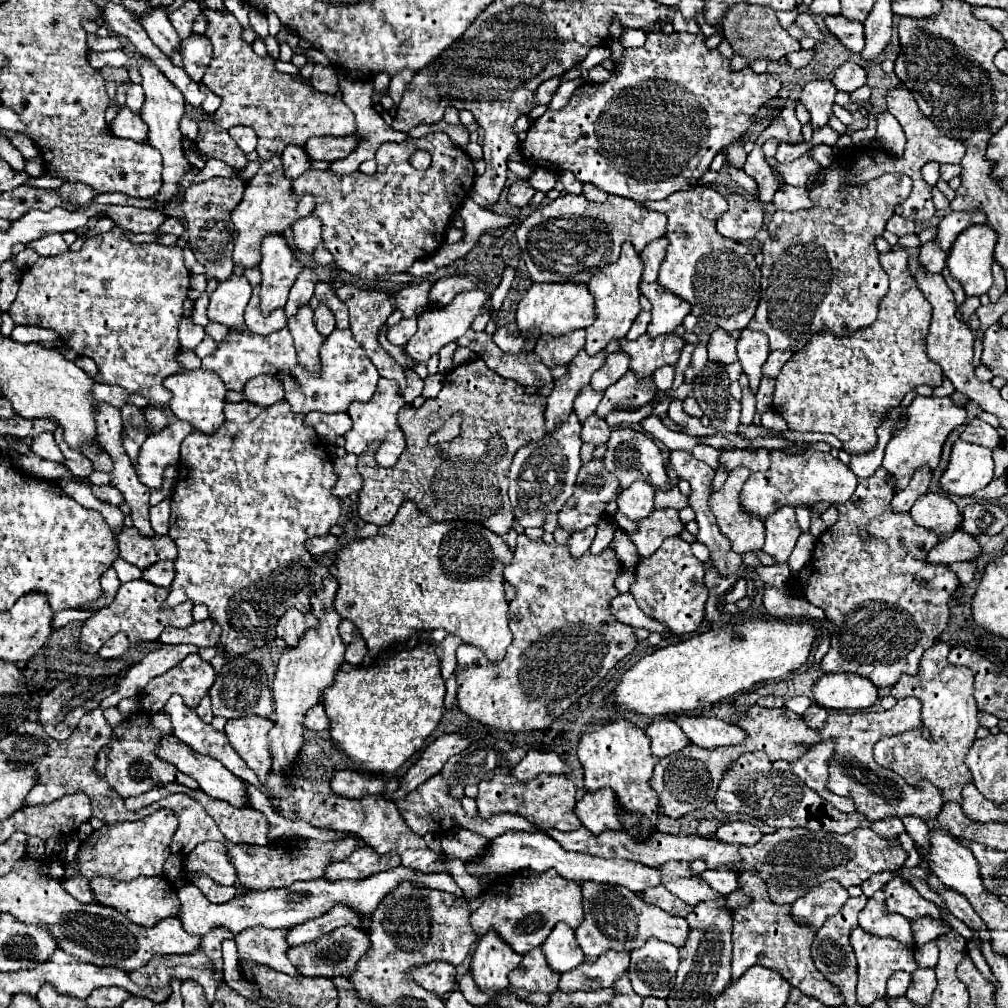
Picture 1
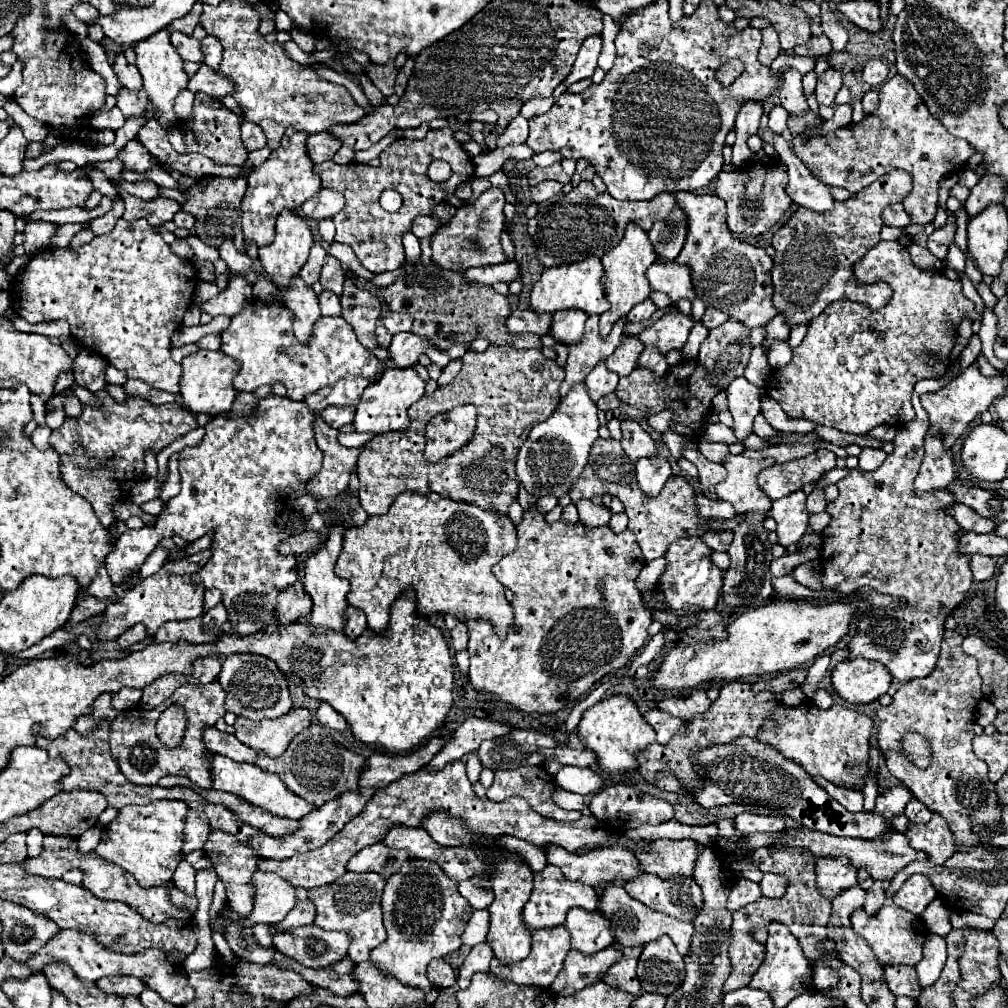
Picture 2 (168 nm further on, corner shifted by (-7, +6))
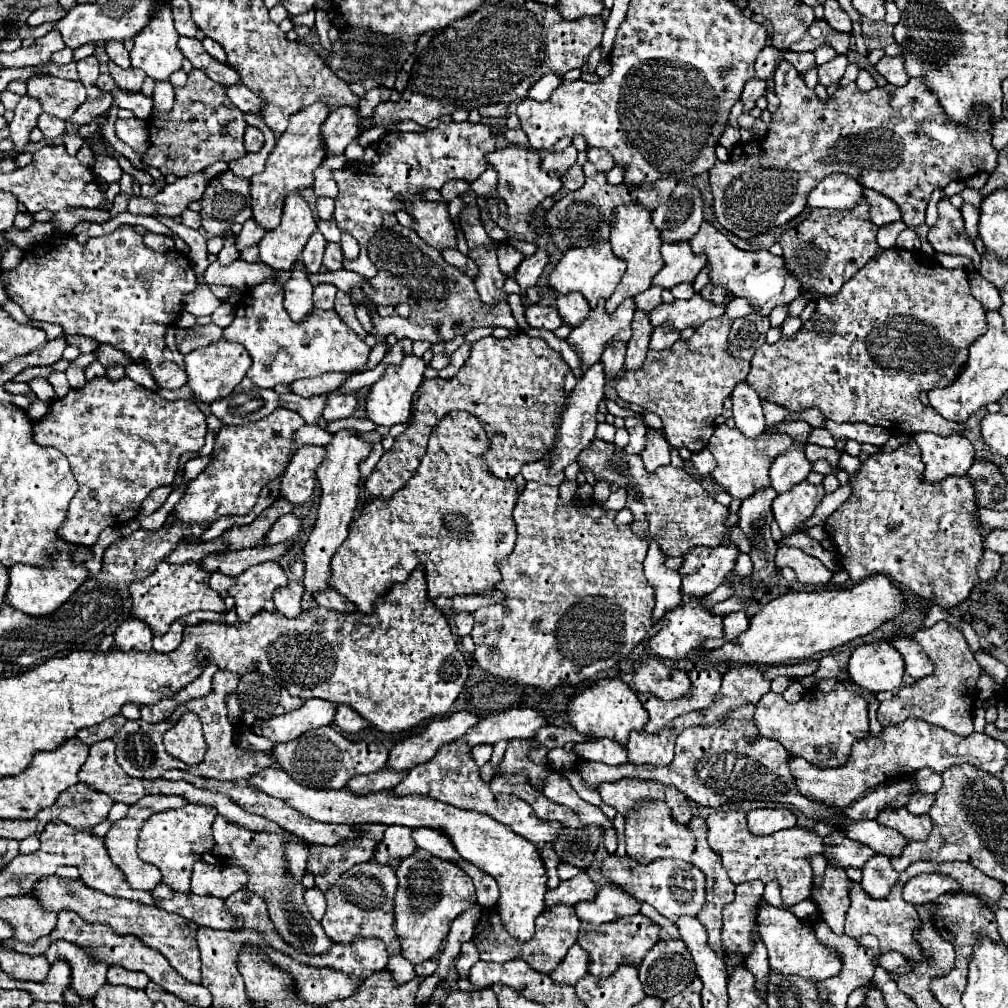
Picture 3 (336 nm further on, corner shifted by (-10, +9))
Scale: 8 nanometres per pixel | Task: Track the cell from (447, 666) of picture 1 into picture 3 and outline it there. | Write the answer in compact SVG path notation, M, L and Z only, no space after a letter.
M457 613L455 615L455 625L457 625L457 635L463 637L463 635L469 635L471 629L473 629L473 615L471 613Z

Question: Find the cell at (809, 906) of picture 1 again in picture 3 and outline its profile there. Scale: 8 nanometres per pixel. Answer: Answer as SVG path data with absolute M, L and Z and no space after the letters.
M833 831L831 835L827 835L823 839L823 845L825 845L825 855L833 857L829 859L829 863L835 867L843 867L843 869L845 867L861 869L863 863L875 855L871 847L849 839L843 831Z

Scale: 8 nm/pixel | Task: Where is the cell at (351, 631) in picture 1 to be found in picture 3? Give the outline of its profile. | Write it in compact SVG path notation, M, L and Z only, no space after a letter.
M333 587L331 589L325 589L323 593L315 593L315 601L321 605L321 607L327 607L327 609L335 609L335 611L341 611L341 613L351 613L355 611L357 607L347 601L347 597L343 597L339 591L335 591Z

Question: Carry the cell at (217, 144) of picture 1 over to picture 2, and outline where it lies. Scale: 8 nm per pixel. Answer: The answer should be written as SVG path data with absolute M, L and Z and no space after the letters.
M197 93L196 102L194 102L194 118L180 124L180 128L184 132L186 152L204 154L218 164L236 164L236 166L246 164L248 150L240 140L240 118L232 110L224 108L217 98Z

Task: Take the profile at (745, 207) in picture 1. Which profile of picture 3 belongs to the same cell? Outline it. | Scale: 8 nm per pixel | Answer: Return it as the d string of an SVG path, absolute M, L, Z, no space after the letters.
M781 61L773 73L773 83L775 95L781 103L771 115L767 135L747 143L739 141L731 149L729 161L719 161L719 165L715 165L709 173L715 217L723 229L739 239L767 233L769 229L795 219L807 205L807 193L819 183L819 179L831 173L851 175L863 187L875 189L877 193L893 199L901 209L901 219L907 227L917 227L925 223L925 209L937 187L943 189L951 181L965 181L981 171L995 171L999 153L991 145L991 113L987 113L987 109L979 109L979 133L971 133L971 129L963 129L963 125L955 125L951 117L947 117L939 99L919 79L909 79L903 87L887 83L885 87L875 87L867 93L859 91L855 83L849 83L821 101L815 91L805 85L803 75L797 73L791 63Z

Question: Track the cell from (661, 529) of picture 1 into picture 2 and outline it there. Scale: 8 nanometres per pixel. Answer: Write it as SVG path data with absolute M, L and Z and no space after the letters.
M596 440L596 444L592 446L592 452L588 456L588 464L586 464L584 472L572 486L570 498L572 498L572 504L578 504L582 498L592 500L594 496L604 496L604 494L612 494L622 500L629 519L628 528L636 534L636 540L638 540L640 550L646 560L662 558L666 554L668 546L678 538L700 536L702 532L710 530L706 526L706 518L698 516L696 502L694 502L696 490L682 476L670 476L668 482L664 484L660 496L648 498L636 484L634 462L628 460L620 442L616 442L616 440Z

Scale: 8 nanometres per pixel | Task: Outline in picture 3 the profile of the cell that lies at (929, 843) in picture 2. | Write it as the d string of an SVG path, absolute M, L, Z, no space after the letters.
M887 807L875 817L875 821L885 827L897 829L899 833L905 835L907 841L925 841L933 827L929 815L913 815L905 807L899 809Z

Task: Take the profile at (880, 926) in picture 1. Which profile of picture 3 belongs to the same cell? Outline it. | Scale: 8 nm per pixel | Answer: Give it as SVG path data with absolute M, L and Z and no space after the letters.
M885 855L871 857L867 861L867 865L863 865L861 873L863 873L861 885L873 899L885 897L891 891L891 885L895 885L895 881L899 877L899 873L895 873L895 869L891 869L891 859Z

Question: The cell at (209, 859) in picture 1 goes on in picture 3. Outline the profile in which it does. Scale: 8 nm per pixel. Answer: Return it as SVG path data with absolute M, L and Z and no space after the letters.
M217 815L213 821L213 837L219 849L219 863L221 865L235 863L245 867L245 871L249 873L249 883L245 885L245 889L265 899L277 933L289 945L309 955L319 955L331 947L331 939L325 935L321 923L315 921L305 907L299 909L299 897L303 897L305 887L299 881L291 881L287 873L287 857L285 857L287 845L283 845L283 837L275 837L275 833L253 833L235 823L229 823L221 815Z

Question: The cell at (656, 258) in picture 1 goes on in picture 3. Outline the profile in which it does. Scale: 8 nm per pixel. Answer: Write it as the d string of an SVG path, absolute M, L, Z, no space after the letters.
M677 183L671 197L653 211L653 223L667 243L689 241L703 223L701 191L687 183Z

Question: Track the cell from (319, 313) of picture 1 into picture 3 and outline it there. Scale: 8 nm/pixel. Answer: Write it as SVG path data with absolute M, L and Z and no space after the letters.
M317 285L313 289L313 305L317 309L333 309L337 287L335 285Z

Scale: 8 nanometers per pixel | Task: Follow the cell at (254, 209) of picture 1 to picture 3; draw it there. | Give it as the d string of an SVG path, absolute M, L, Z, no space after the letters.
M317 101L315 105L309 105L307 109L301 109L299 113L291 115L285 133L279 137L273 153L267 157L265 171L251 177L253 219L263 229L275 229L279 225L283 213L283 199L287 193L301 193L303 189L313 185L313 171L321 165L327 155L321 125L329 113L331 111Z

